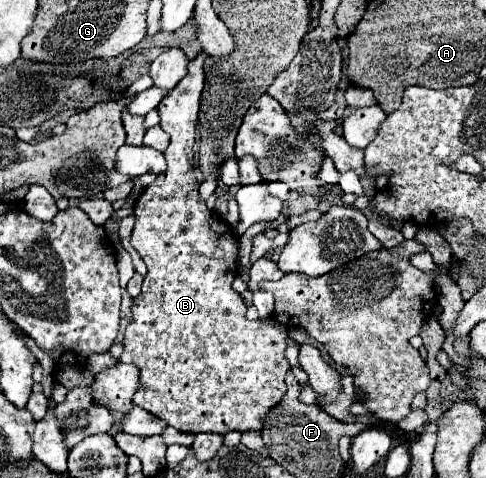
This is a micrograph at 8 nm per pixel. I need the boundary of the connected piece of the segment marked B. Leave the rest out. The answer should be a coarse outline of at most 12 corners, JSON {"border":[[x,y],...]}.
{"border":[[207,55],[159,103],[167,171],[121,363],[187,433],[261,431],[287,327],[247,321],[233,229],[199,203]]}

